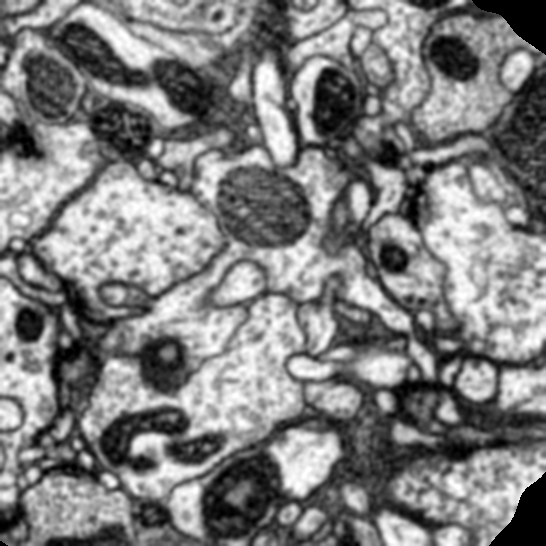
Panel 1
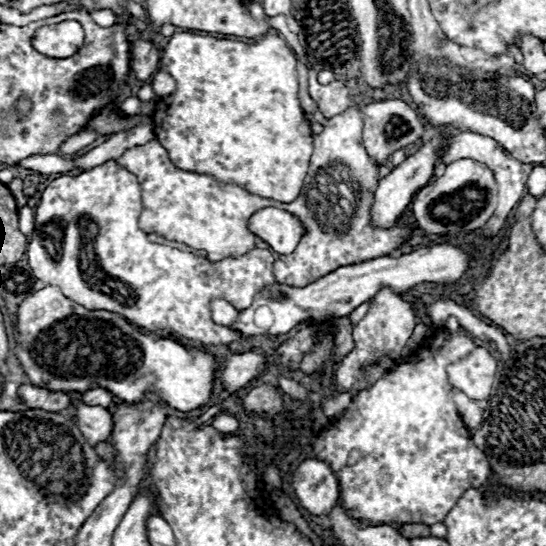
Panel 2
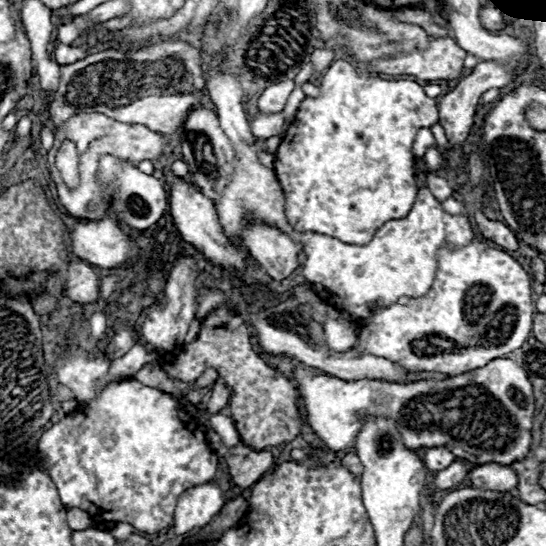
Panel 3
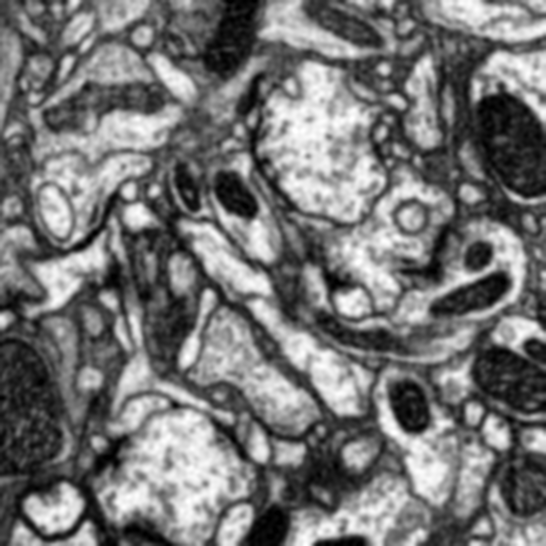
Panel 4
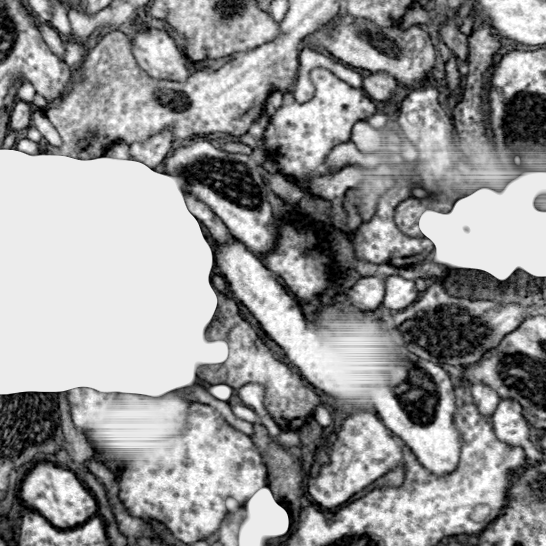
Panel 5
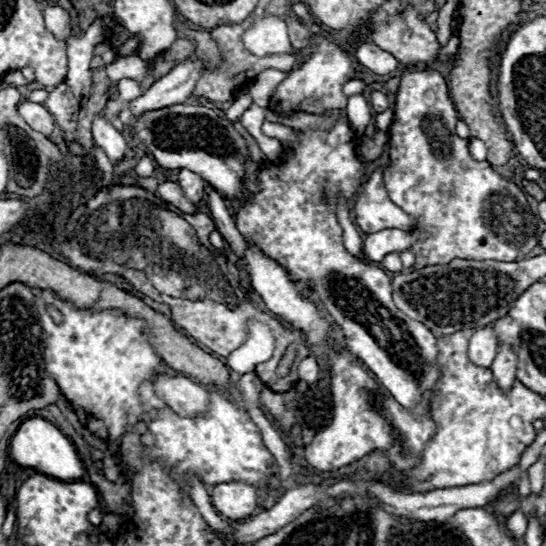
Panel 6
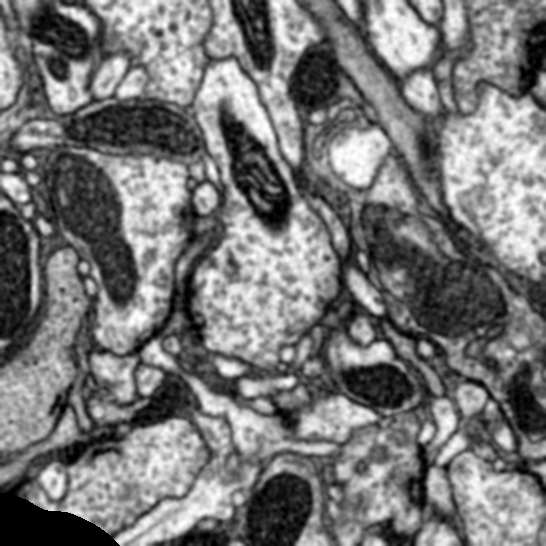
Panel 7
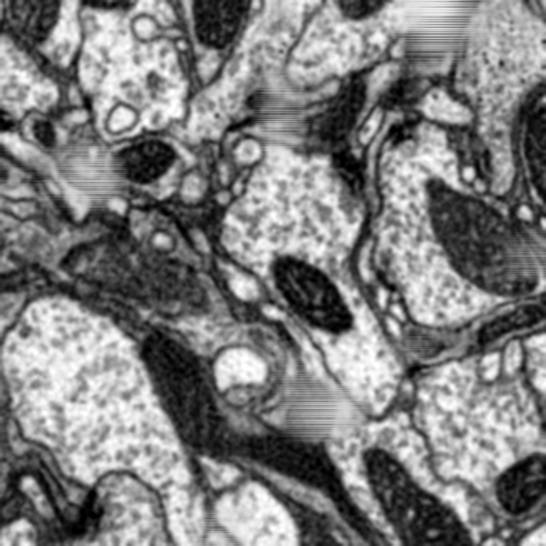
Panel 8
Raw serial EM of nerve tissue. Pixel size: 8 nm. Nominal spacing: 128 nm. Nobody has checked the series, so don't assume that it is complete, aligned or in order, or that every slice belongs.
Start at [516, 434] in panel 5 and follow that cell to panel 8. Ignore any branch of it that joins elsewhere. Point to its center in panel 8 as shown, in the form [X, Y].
[514, 355]

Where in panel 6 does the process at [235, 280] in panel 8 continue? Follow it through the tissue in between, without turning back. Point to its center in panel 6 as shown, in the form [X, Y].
[167, 191]

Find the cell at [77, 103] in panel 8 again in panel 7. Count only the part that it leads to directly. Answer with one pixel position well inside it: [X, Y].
[437, 491]

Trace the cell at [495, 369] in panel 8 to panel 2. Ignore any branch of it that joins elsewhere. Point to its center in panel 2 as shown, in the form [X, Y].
[99, 396]

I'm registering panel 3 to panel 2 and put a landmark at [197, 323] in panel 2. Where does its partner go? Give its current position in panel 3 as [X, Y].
[351, 367]

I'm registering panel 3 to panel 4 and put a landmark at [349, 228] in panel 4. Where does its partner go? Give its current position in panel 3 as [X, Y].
[356, 244]

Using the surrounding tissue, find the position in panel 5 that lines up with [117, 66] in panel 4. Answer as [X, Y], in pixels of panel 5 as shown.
[123, 65]

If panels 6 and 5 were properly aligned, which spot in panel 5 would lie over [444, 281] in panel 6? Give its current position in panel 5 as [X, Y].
[448, 317]

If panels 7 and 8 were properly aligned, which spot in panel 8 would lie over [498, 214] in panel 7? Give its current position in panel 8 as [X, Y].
[94, 357]

